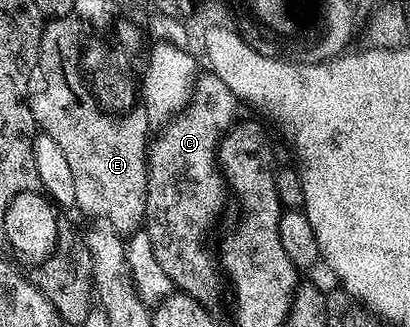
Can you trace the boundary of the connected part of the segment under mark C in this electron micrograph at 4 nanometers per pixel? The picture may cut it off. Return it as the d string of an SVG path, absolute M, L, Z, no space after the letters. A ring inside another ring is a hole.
M212 72L203 73L192 87L189 102L161 127L158 139L148 146L146 167L146 216L144 231L151 240L156 261L164 268L173 285L182 292L214 290L218 286L219 271L210 263L210 250L206 247L206 229L217 220L226 206L228 187L218 164L218 144L222 135L239 117L240 99Z

